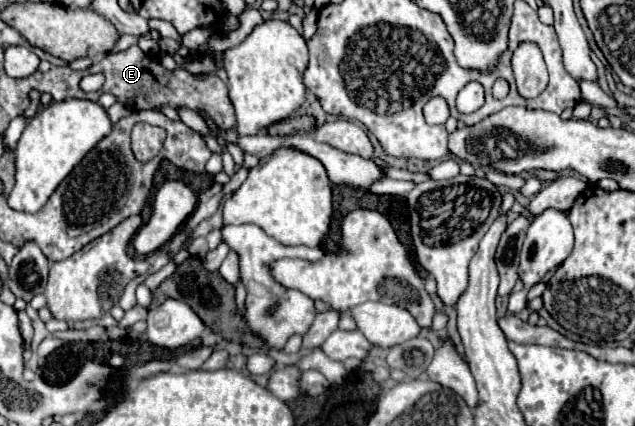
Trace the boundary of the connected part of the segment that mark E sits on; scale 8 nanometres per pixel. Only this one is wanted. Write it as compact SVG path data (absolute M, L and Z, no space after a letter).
M138 45L120 53L106 55L104 69L98 69L98 71L104 71L104 77L106 77L104 91L116 95L116 99L128 105L130 109L158 109L160 105L170 105L174 109L190 107L194 111L204 109L212 115L212 119L220 129L232 129L236 125L236 115L228 99L228 87L214 73L206 77L196 77L186 69L166 71L158 61L148 59L148 55Z

